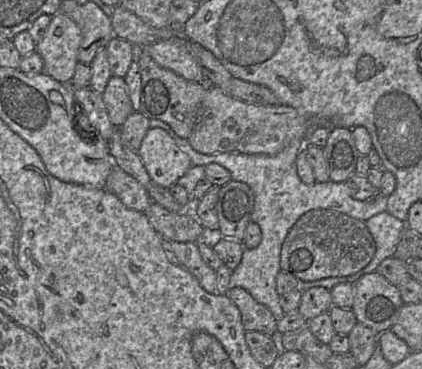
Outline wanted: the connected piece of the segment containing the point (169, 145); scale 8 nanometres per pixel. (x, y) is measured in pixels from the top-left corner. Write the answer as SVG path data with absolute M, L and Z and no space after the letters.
M149 128L137 154L153 183L167 189L193 166L189 156L162 128Z

